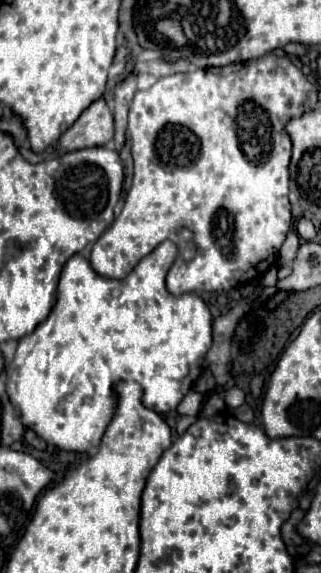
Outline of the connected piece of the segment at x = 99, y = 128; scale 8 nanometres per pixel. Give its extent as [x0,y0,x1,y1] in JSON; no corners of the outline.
[57,99,113,153]

